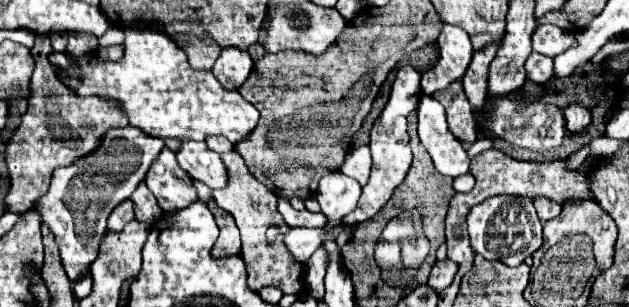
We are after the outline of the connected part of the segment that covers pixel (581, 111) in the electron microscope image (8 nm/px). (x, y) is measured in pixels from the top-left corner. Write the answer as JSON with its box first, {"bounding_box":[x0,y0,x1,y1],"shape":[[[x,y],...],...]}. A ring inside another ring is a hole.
{"bounding_box":[563,103,591,133],"shape":[[[571,103],[563,113],[565,113],[567,129],[571,133],[583,133],[591,125],[591,111],[581,103]]]}

